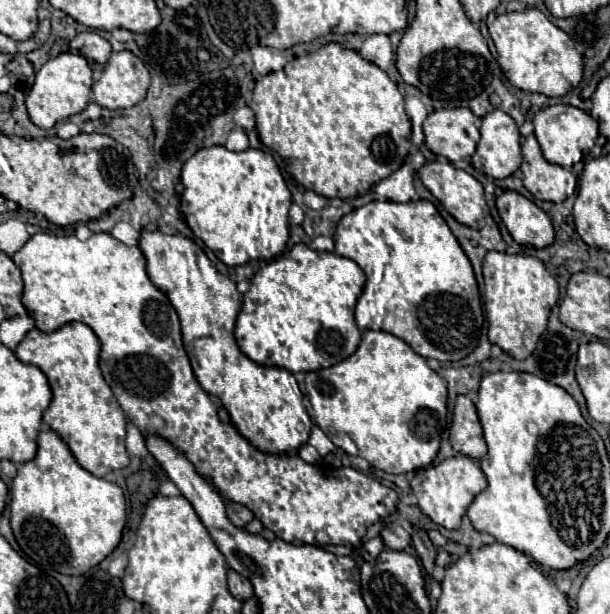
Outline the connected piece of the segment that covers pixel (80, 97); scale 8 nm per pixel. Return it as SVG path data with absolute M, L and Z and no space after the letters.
M64 52L52 60L48 60L36 74L36 82L26 96L26 108L30 120L40 128L52 128L58 120L66 120L78 112L82 112L92 96L92 68L88 66L82 54Z

